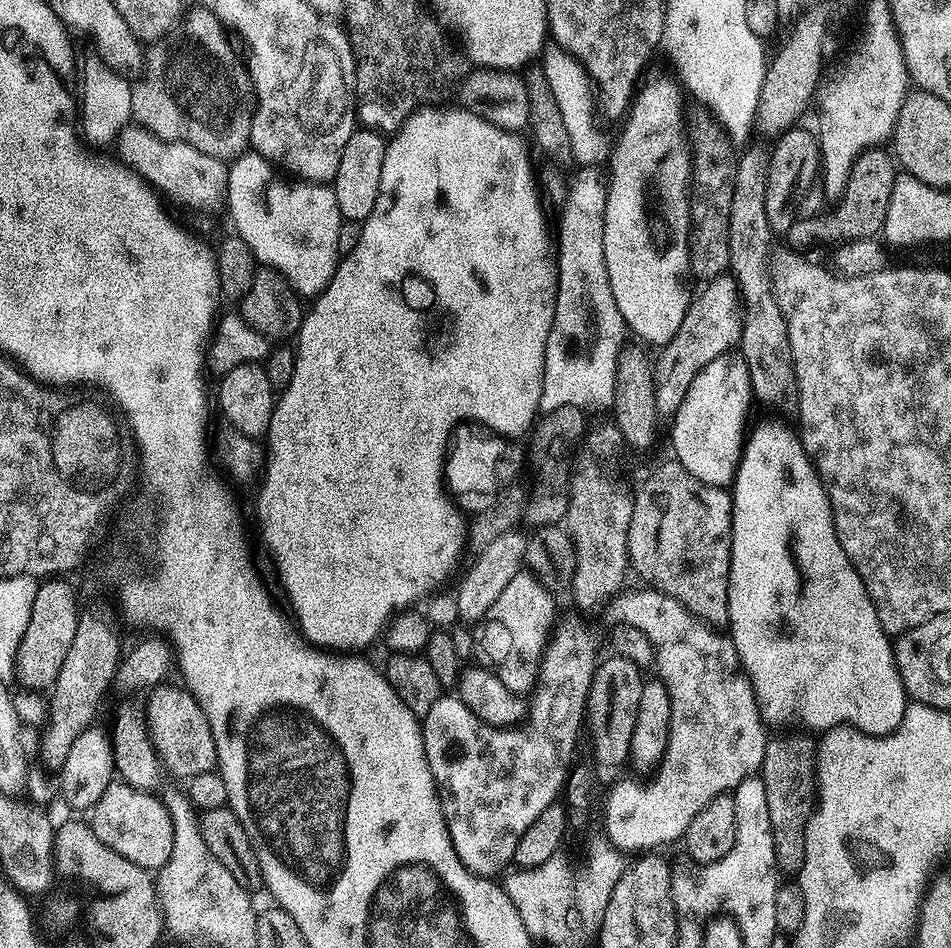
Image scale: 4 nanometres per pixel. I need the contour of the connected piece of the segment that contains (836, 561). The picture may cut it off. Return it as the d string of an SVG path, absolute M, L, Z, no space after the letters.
M764 420L761 424L751 425L750 431L747 433L744 441L744 449L740 451L740 461L736 466L736 475L730 485L732 494L732 557L730 558L730 574L728 575L728 622L726 625L727 631L732 638L732 644L736 647L736 653L740 659L740 664L744 667L744 673L752 679L752 689L756 694L756 701L760 704L762 715L769 725L784 724L780 726L803 726L808 730L816 730L812 728L820 728L824 730L827 728L836 728L840 724L849 722L860 722L863 716L876 716L875 731L880 734L891 734L895 732L896 728L902 722L904 717L904 709L906 707L906 693L902 686L902 678L896 669L896 654L894 651L893 641L890 639L887 632L882 630L880 619L878 618L878 610L874 606L874 602L870 598L870 594L866 590L866 586L862 582L862 578L858 578L858 570L854 570L854 566L850 562L850 558L846 554L846 550L842 550L842 542L838 542L838 534L834 526L834 514L832 513L832 503L828 497L828 491L824 489L824 484L820 480L820 475L816 472L816 467L812 465L812 459L806 454L806 450L800 441L799 431L795 427L792 428L788 424L783 424L780 420Z

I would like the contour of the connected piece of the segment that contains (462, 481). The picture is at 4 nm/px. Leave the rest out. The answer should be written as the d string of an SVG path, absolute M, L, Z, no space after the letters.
M461 422L456 425L450 437L450 447L446 452L442 473L443 483L453 497L491 497L509 487L519 472L520 448L516 442L475 422Z

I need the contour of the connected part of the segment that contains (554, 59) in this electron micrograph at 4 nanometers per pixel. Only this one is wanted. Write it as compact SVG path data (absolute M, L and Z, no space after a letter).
M555 42L549 43L542 53L544 60L544 80L546 91L558 104L558 111L562 114L563 125L570 134L570 143L573 147L573 158L580 166L600 166L609 159L610 140L602 136L592 125L594 116L594 86L588 79L587 73L563 48Z

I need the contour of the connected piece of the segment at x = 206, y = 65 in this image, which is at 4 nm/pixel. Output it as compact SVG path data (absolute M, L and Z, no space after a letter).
M196 8L187 13L182 20L180 40L173 44L156 42L147 49L144 57L144 80L132 89L131 119L141 127L150 130L158 138L173 142L183 142L210 154L214 158L228 162L249 147L247 111L240 109L240 100L236 97L236 84L228 73L224 63L231 58L232 52L224 45L225 29L215 11Z

